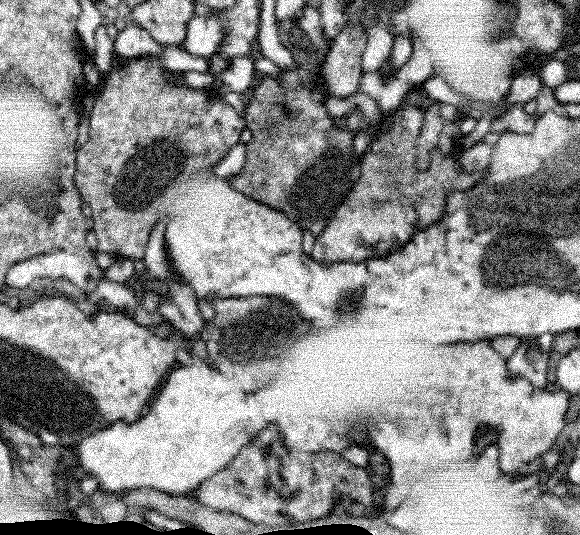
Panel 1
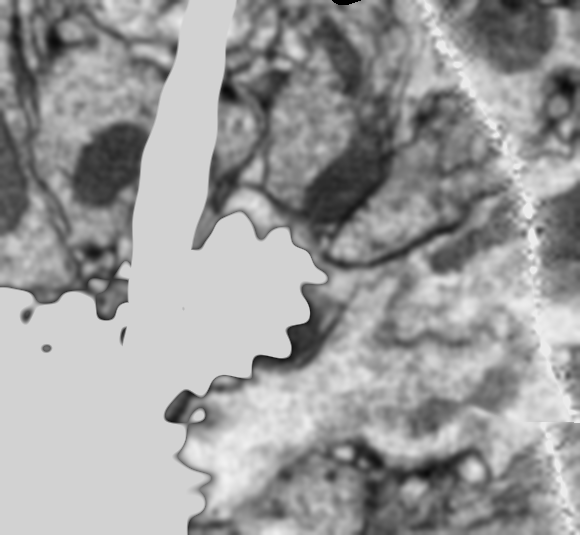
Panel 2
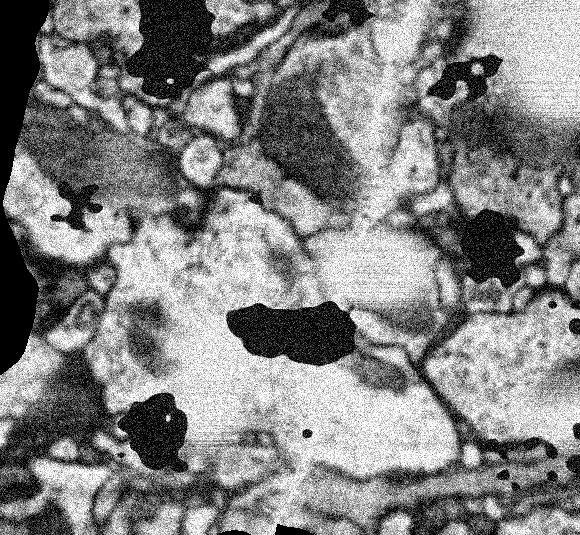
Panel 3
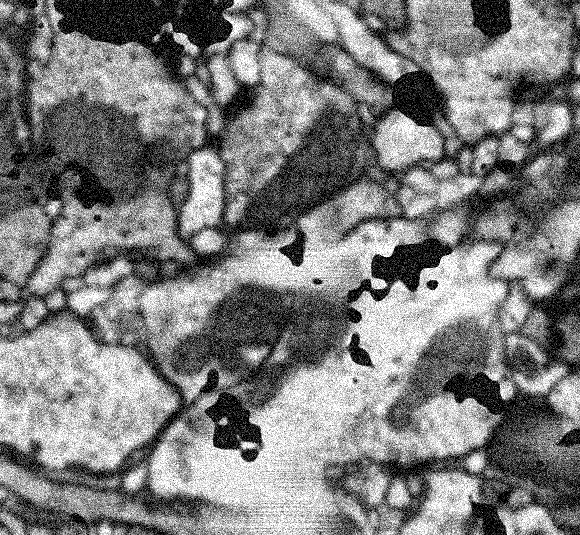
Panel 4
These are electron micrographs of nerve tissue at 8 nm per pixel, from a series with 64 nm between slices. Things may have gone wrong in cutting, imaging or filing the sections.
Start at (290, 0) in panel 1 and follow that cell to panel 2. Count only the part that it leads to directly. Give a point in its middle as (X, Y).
(309, 22)

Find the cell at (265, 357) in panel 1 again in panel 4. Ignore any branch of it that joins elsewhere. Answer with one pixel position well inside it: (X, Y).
(209, 328)

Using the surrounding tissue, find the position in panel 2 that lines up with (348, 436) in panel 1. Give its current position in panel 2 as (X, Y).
(335, 430)

